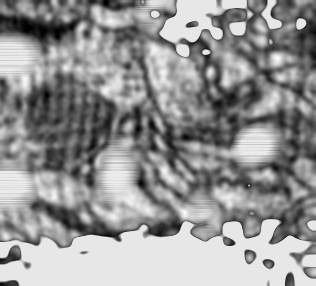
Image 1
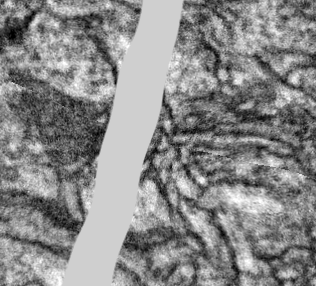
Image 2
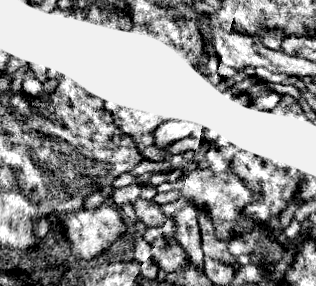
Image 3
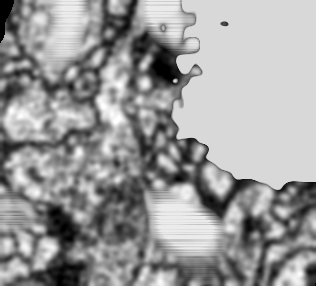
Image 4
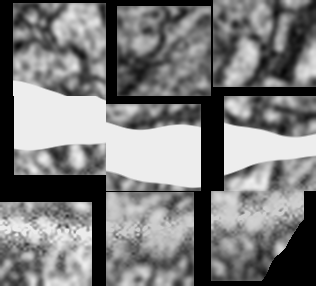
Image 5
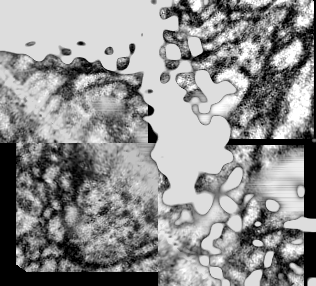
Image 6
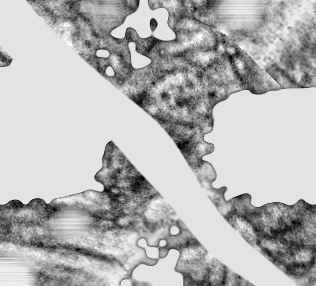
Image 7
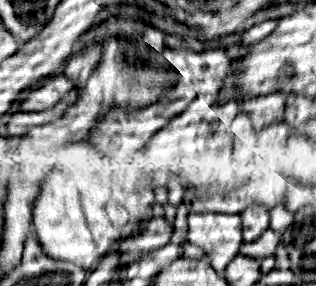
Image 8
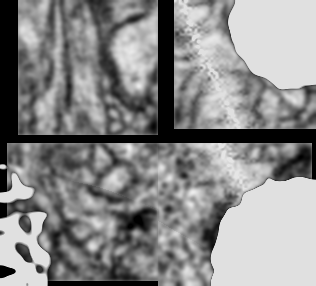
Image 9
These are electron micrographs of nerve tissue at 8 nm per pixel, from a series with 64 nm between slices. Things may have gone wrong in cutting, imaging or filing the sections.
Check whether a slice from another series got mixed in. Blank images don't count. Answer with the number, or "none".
8

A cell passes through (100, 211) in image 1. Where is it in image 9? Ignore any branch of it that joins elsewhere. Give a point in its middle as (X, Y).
(135, 53)

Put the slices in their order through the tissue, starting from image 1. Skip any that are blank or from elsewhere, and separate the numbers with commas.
1, 2, 3, 4, 5, 6, 7, 9

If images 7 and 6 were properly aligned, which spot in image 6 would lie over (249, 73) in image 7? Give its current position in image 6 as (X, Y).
(26, 125)

